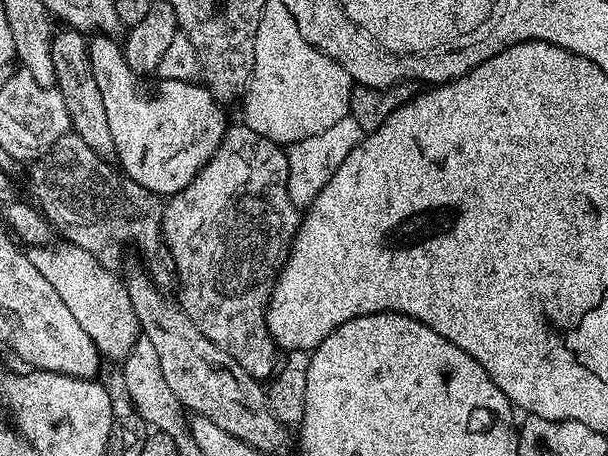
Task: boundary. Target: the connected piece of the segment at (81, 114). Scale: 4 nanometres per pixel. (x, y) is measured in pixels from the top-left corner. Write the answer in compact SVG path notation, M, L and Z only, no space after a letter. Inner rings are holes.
M61 28L54 33L53 43L51 44L51 64L53 65L53 81L55 89L63 96L63 104L67 104L67 116L69 117L69 124L72 133L79 136L79 140L83 140L83 144L87 144L87 148L91 148L91 152L95 152L100 158L106 160L116 159L115 140L111 140L111 127L107 121L107 107L103 104L103 92L99 92L99 84L95 84L95 72L91 72L91 60L89 59L89 44L86 35L79 30L71 30L68 28Z

